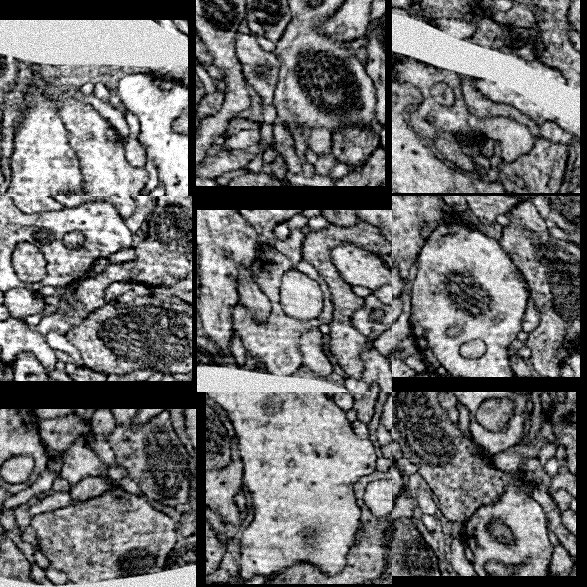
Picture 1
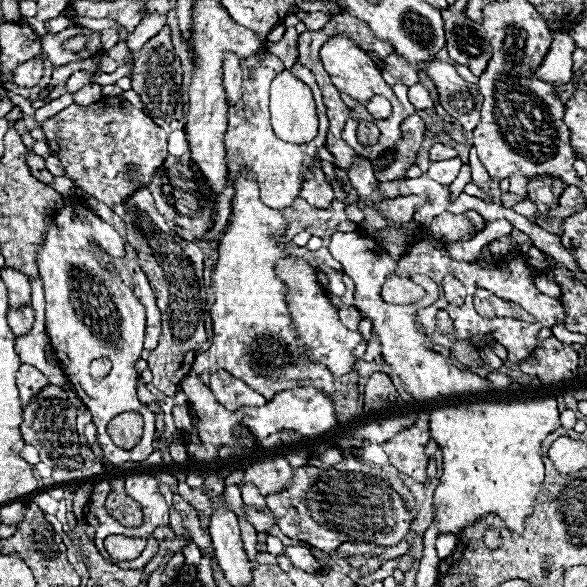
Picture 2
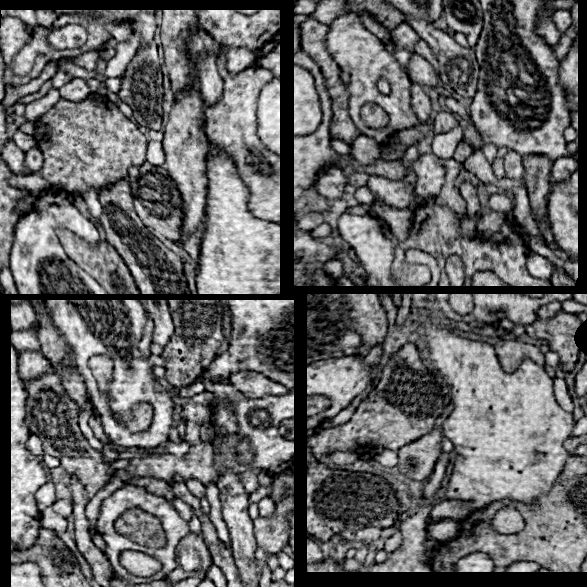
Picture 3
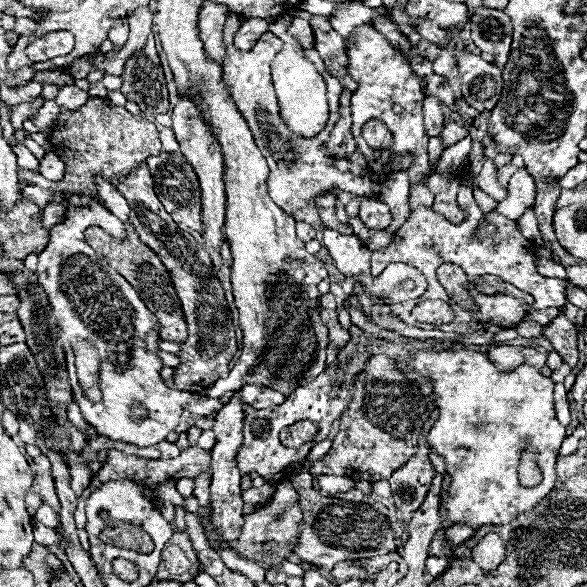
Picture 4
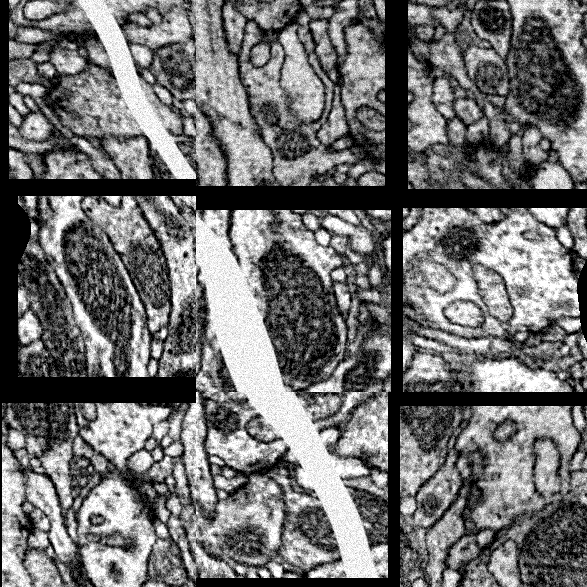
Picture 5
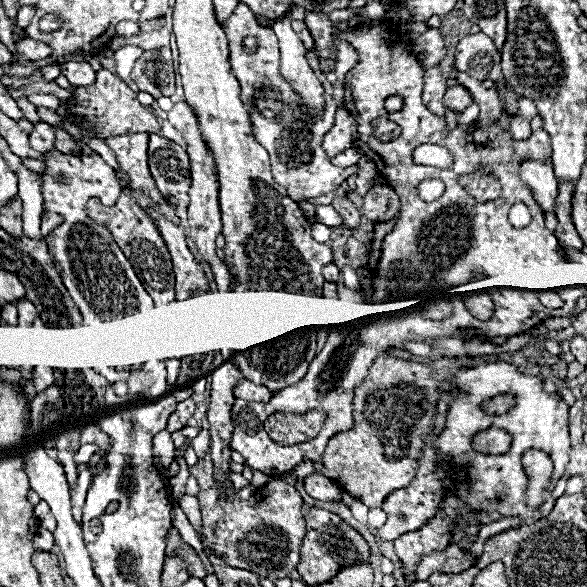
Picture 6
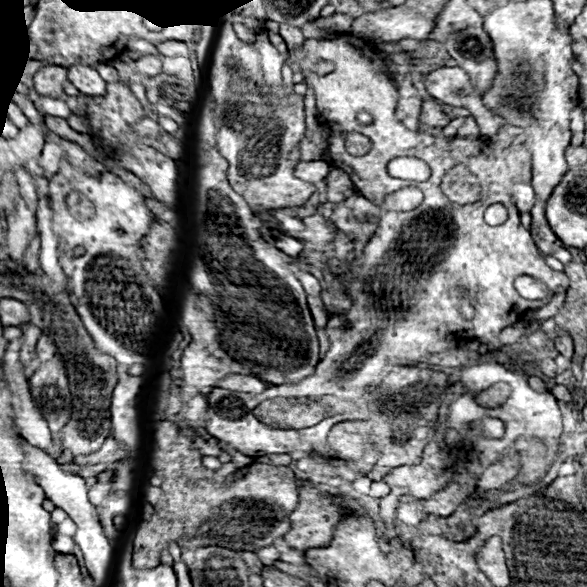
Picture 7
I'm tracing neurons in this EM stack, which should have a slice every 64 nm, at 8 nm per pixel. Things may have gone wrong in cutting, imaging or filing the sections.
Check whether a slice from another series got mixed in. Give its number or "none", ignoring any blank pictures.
none

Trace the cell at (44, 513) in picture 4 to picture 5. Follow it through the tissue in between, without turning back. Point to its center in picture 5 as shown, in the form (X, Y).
(41, 522)

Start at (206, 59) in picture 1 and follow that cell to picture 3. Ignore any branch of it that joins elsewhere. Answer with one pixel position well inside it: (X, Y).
(404, 37)

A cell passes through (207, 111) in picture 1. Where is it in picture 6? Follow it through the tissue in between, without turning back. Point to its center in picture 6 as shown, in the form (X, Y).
(435, 89)

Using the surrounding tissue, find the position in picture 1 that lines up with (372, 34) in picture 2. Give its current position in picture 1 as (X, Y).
(381, 233)

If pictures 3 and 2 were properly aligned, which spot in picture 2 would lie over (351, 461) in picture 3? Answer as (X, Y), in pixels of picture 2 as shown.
(342, 463)

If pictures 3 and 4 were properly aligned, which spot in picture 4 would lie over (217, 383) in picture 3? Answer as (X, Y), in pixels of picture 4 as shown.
(227, 393)

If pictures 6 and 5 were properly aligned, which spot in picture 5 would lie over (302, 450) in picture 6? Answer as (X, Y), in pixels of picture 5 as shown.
(324, 427)

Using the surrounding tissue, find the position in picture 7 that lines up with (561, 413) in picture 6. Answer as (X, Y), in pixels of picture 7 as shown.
(550, 405)

